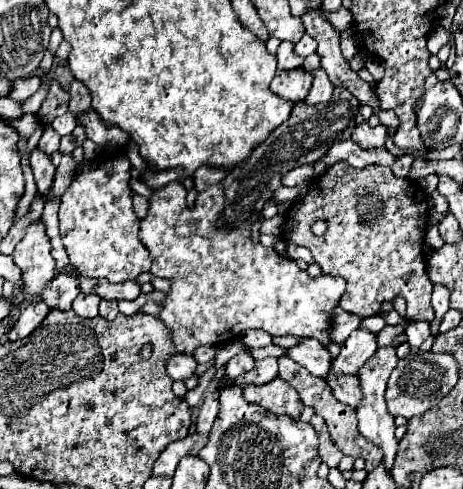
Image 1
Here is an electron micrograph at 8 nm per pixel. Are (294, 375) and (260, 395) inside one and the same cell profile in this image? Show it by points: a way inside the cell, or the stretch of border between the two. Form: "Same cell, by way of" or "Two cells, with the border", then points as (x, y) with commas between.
Two cells, with the border (278, 376), (290, 384), (298, 393), (300, 400), (306, 406), (313, 408), (315, 413)

